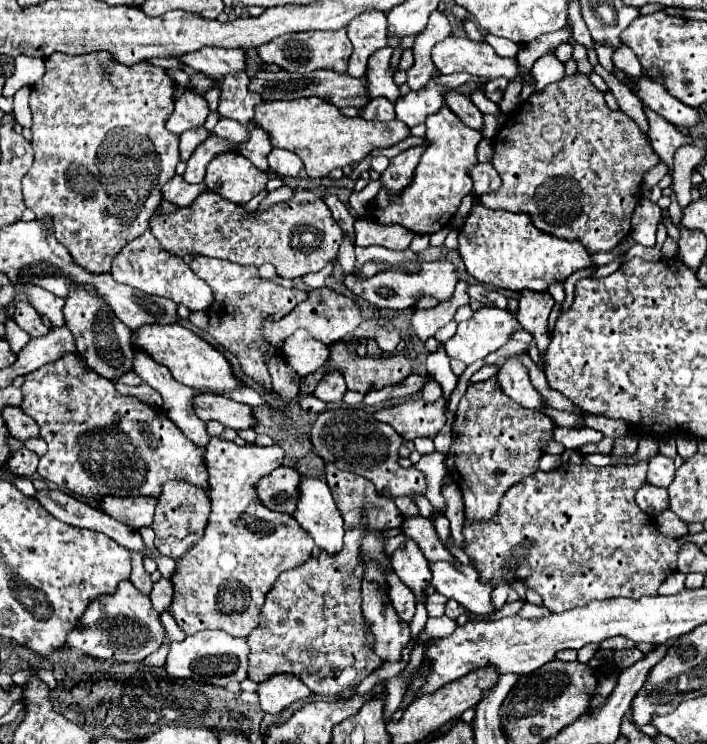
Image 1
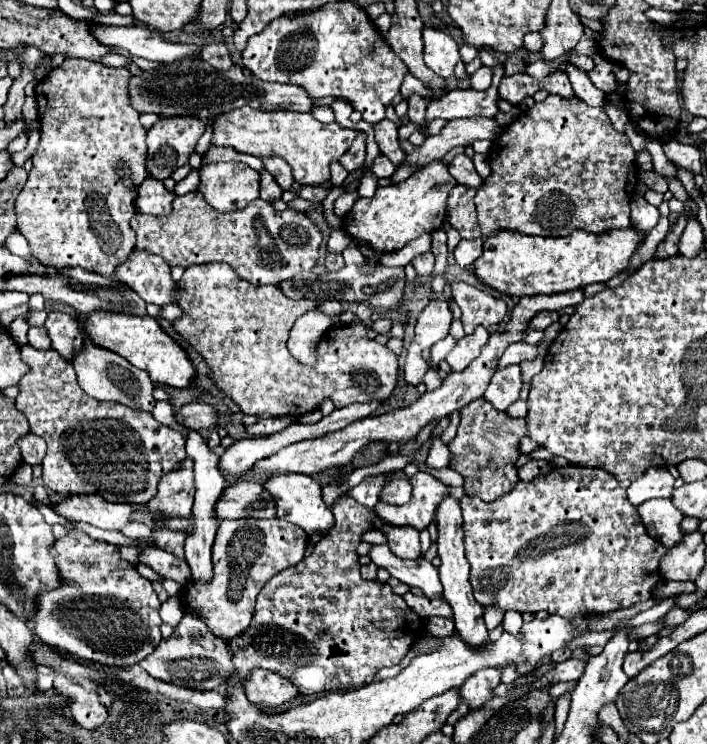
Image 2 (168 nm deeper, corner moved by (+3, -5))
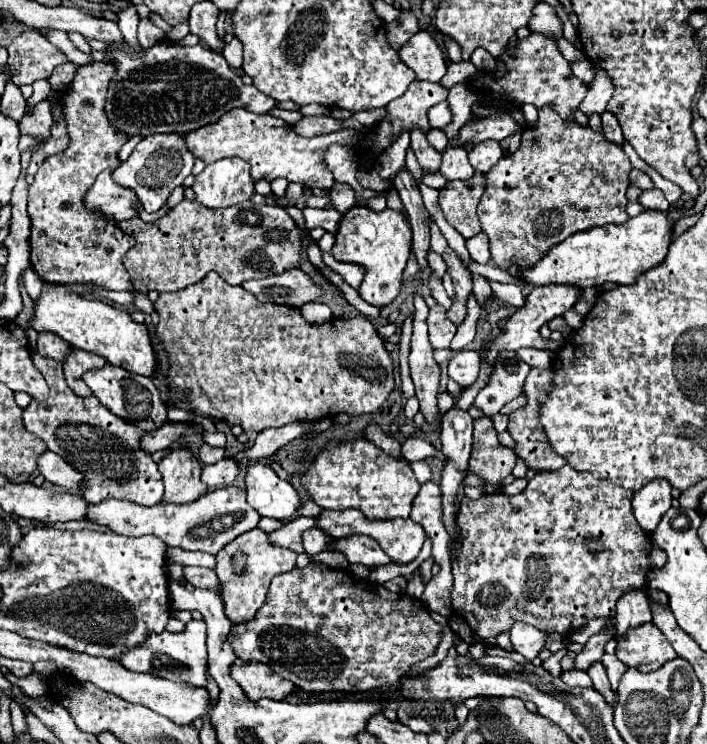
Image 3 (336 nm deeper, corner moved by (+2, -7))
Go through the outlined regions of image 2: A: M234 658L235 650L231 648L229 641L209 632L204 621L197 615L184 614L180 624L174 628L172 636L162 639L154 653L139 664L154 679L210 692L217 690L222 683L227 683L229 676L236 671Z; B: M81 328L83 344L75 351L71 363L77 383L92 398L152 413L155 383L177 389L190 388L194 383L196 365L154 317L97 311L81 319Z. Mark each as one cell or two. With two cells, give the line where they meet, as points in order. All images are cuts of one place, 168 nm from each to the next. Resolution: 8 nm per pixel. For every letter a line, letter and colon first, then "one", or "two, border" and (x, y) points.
A: one
B: two, border (84, 335), (88, 335), (98, 344), (106, 346), (142, 369), (154, 383)

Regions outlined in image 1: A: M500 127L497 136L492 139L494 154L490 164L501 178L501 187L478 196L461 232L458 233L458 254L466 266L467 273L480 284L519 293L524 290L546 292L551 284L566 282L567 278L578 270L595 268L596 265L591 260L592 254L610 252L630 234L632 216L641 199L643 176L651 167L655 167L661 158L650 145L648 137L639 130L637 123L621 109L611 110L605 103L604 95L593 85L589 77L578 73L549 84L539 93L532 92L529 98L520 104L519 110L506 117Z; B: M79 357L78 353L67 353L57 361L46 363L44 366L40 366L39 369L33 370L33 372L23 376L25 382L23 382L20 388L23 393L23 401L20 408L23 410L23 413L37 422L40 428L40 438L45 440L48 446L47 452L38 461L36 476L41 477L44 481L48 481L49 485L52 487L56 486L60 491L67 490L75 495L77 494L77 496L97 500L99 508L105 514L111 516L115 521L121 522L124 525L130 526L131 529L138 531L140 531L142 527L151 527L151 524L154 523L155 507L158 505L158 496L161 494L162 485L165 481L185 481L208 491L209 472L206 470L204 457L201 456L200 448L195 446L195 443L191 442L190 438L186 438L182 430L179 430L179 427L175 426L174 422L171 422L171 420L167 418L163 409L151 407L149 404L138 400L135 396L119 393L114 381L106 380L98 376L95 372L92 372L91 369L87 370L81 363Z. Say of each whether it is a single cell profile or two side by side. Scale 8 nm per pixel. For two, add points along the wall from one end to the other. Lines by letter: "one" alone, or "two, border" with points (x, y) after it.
A: two, border (477, 200), (491, 209), (523, 212), (539, 229), (564, 239), (576, 239), (591, 254)
B: two, border (157, 497), (150, 495), (112, 496), (106, 494), (97, 500)

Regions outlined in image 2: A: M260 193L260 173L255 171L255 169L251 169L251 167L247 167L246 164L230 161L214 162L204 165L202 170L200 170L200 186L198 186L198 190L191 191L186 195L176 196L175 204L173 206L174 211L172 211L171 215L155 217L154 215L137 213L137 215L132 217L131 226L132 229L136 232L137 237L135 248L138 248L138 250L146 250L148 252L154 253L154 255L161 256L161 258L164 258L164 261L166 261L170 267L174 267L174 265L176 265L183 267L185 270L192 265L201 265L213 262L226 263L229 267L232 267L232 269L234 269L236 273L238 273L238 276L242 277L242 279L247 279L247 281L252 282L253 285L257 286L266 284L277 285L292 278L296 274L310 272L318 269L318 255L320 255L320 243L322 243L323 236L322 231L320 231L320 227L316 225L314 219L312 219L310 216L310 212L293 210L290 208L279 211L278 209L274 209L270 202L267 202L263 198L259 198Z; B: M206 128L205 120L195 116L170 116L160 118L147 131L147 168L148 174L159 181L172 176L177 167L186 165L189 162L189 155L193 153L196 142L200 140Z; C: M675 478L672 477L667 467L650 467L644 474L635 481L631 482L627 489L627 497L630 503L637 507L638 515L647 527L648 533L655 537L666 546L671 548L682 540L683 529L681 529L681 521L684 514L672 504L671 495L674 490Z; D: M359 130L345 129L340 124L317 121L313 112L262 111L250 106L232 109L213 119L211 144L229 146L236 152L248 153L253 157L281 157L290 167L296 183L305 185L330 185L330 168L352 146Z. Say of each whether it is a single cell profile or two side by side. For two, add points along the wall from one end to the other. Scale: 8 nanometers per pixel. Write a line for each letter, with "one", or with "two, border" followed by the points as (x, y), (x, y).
A: two, border (199, 190), (203, 198), (220, 211), (243, 208), (254, 198), (258, 198)
B: one
C: two, border (670, 498), (648, 498), (637, 508)
D: one

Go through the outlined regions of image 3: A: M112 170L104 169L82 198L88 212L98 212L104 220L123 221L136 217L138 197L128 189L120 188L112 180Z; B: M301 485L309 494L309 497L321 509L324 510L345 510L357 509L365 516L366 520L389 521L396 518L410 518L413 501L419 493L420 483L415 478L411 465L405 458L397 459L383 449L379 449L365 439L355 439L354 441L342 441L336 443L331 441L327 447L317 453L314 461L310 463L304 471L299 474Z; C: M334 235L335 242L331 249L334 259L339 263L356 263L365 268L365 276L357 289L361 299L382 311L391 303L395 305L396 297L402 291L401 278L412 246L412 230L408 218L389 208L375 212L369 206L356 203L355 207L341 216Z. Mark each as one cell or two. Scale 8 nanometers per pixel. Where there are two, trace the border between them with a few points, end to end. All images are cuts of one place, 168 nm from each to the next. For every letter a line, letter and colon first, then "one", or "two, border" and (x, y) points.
A: one
B: one
C: one

